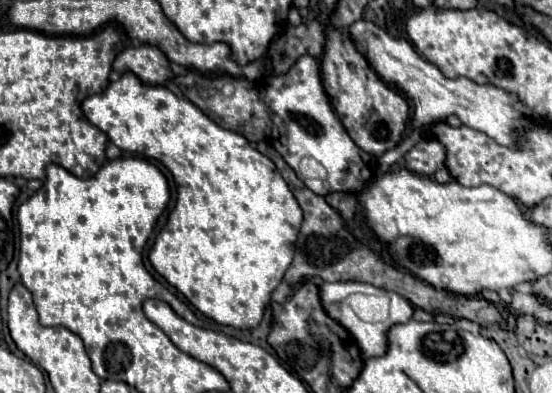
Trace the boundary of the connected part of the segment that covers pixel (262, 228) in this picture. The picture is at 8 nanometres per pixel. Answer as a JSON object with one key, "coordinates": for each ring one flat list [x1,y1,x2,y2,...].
{"coordinates":[[125,72,117,82,109,84,109,88,105,88,101,94,95,94,95,96,89,96,85,102,83,102,83,112,87,116,87,120,91,124,95,124,99,130,103,130,109,140,119,146,121,150,125,152,131,152,131,154,141,154,147,158,153,158,153,160,159,160,163,164,165,160,165,168,173,174,177,174,179,170,179,178,175,178,175,184,177,184,177,204,175,204,175,210,171,212,169,220,167,220,167,226,159,232,155,244,153,244,153,250,149,254,149,260,153,264,153,268,171,284,175,286,197,310,201,310,205,316,213,318,215,322,223,324,223,326,233,326,233,328,257,328,261,318,263,318,263,312,267,308,267,304,271,302,271,292,281,284,283,280,283,274,287,272,291,260,293,260,293,254,295,254,295,242,297,242,297,234,299,234,299,226,303,222,303,212,295,200,295,196,291,194,287,182,281,178,281,174,277,172,275,164,263,156,261,152,257,152,255,148,251,148,251,144,237,132,231,132,231,130,225,130,205,115,197,106,193,106,191,102,175,96,169,88,163,88,163,86,145,86,135,74,131,72]]}

